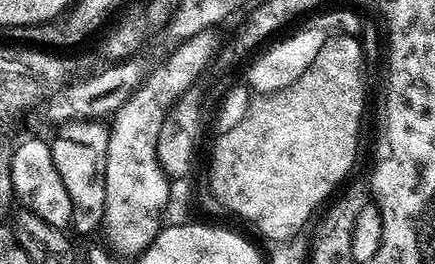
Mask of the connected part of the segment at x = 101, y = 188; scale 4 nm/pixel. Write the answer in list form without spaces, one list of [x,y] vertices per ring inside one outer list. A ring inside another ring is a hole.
[[[69,121],[54,139],[51,139],[55,169],[59,169],[59,177],[63,177],[63,186],[71,196],[73,206],[72,230],[81,235],[89,235],[105,222],[105,206],[107,205],[107,141],[109,127],[101,121]]]

